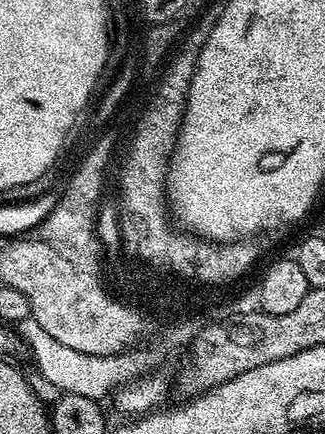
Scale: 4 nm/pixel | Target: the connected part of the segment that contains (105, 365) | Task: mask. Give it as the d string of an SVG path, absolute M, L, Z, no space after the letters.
M32 317L18 324L16 332L25 347L30 348L35 369L57 385L63 393L79 394L91 400L101 401L105 399L104 396L109 397L121 385L139 379L155 367L153 356L142 350L143 348L129 349L118 355L94 355L73 350L70 346L63 346L47 334Z

